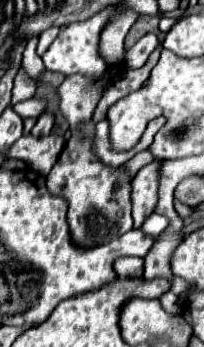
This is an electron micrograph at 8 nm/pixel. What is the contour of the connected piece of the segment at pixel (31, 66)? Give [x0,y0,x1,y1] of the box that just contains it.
[22,35,44,75]

